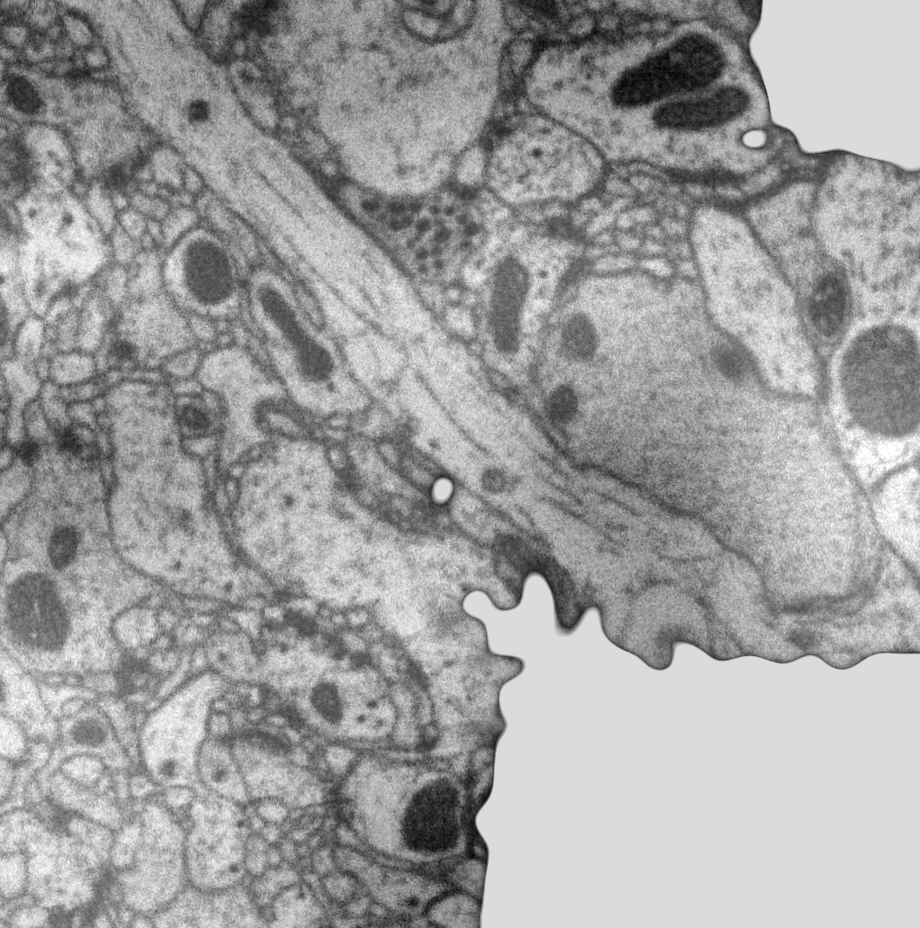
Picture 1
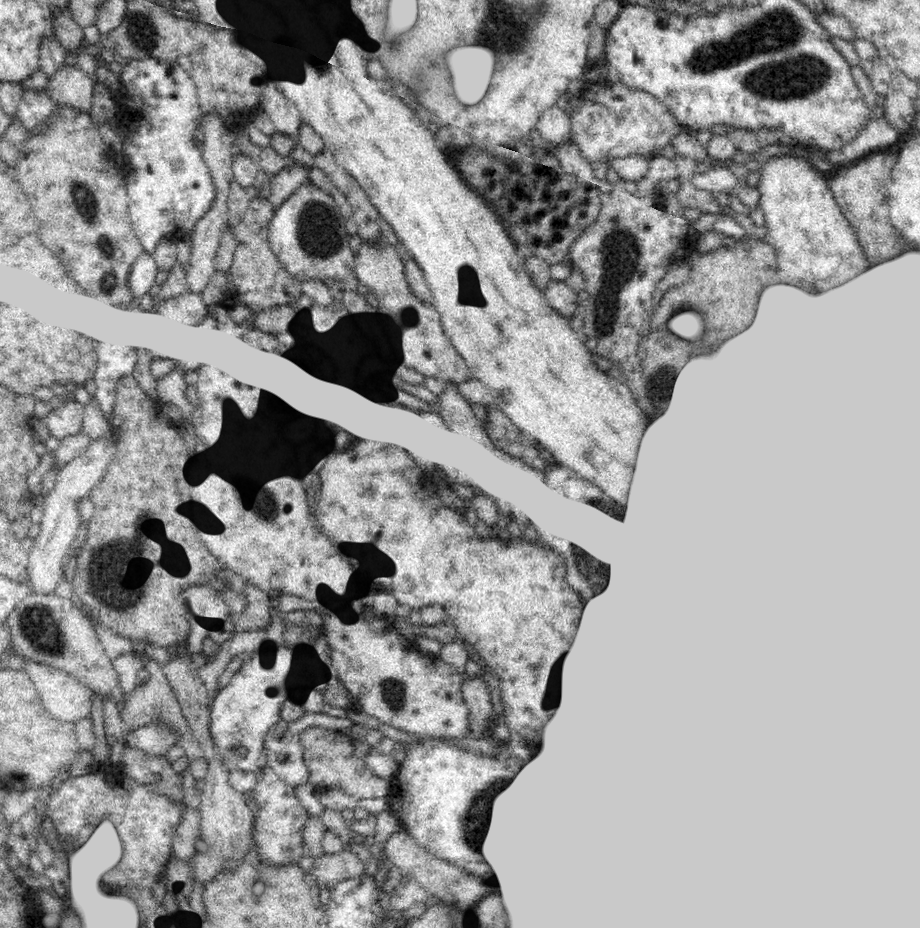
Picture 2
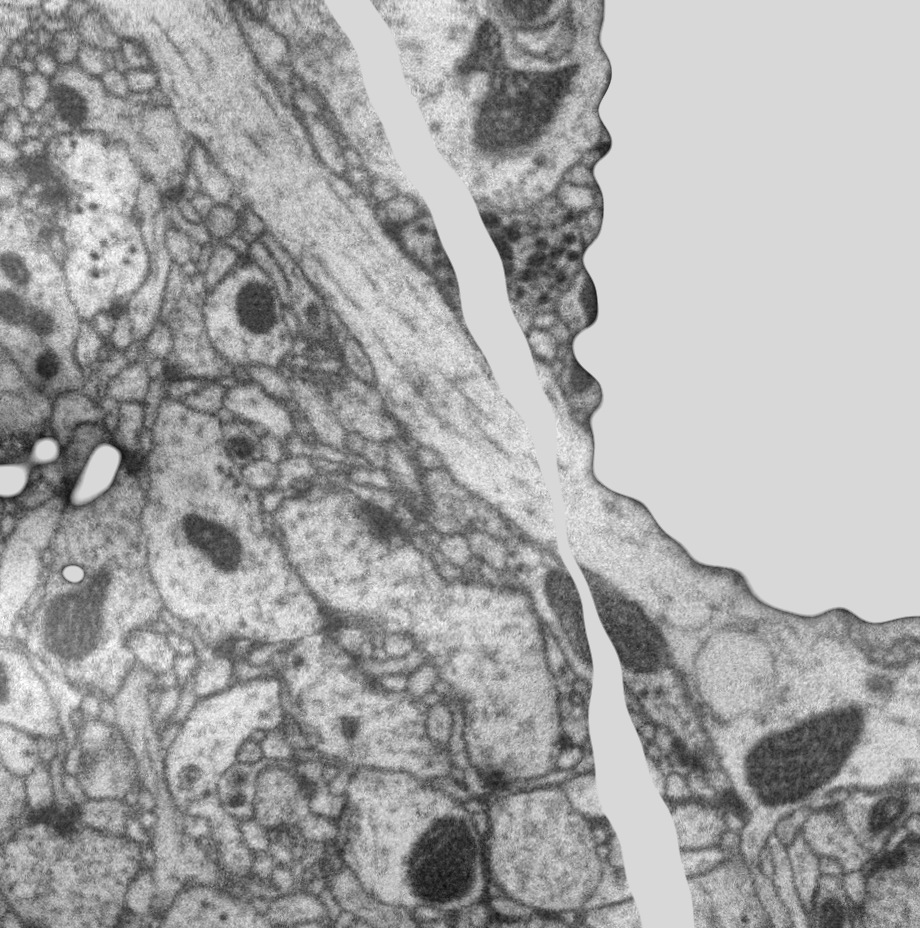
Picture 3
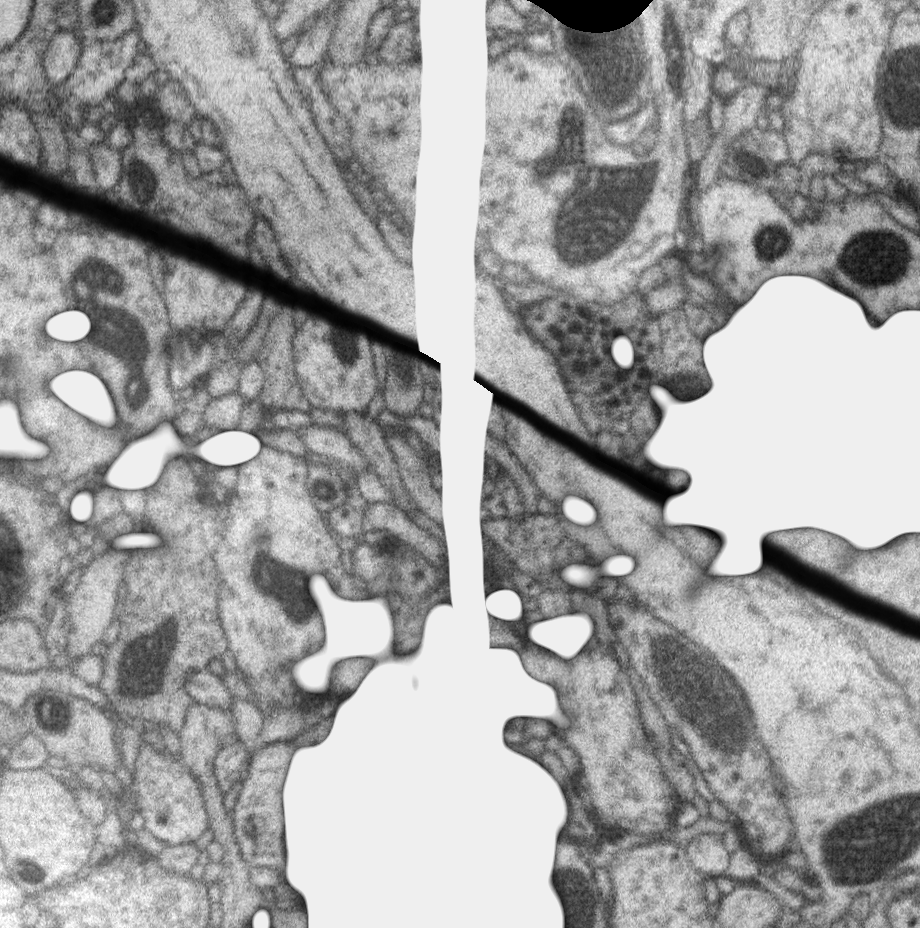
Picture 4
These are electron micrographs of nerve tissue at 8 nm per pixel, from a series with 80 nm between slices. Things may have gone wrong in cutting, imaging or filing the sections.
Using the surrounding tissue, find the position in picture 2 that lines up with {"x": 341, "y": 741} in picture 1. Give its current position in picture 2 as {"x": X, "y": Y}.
{"x": 406, "y": 736}

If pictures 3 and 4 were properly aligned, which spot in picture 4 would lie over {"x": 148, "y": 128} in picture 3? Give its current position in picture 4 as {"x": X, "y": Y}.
{"x": 217, "y": 210}

